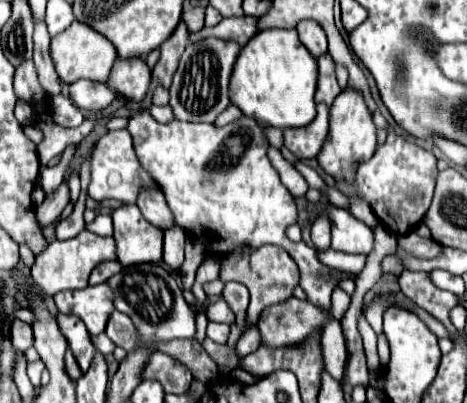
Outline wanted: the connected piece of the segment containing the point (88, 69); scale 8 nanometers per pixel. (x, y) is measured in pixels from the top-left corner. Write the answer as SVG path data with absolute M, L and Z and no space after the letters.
M73 21L63 33L59 33L51 39L49 53L51 53L51 59L55 63L57 75L67 85L79 81L79 79L107 81L109 71L111 71L113 63L117 61L115 47L107 39L103 39L103 35L99 35L97 31L93 31L91 27L87 27L85 23L79 23L79 21Z

